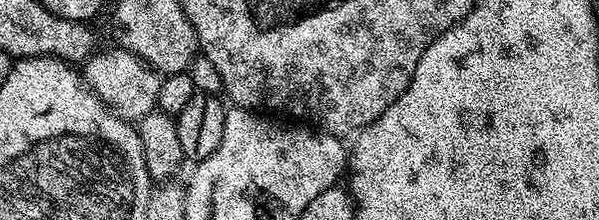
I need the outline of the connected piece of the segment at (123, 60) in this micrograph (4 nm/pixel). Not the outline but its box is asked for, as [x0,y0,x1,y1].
[81,47,164,123]

